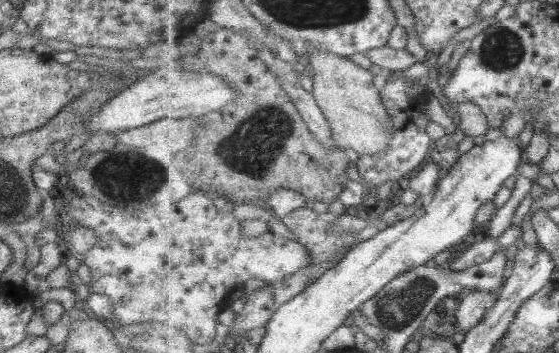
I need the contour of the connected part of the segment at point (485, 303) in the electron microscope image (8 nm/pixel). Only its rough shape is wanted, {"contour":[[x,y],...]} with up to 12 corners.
{"contour":[[481,291],[458,298],[459,330],[468,333],[495,308],[496,298]]}

